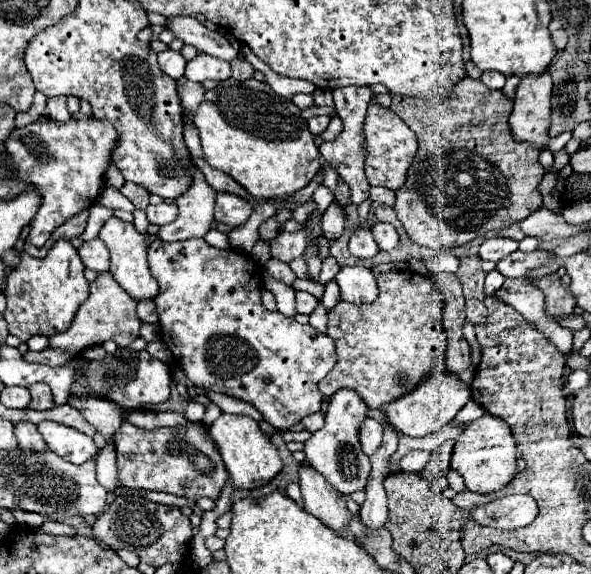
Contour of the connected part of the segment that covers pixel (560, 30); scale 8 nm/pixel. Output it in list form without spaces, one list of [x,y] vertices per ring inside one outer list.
[[[552,21],[550,23],[550,33],[552,33],[552,41],[558,49],[564,49],[566,43],[568,43],[568,35],[566,35],[566,29],[562,27],[560,21]]]

